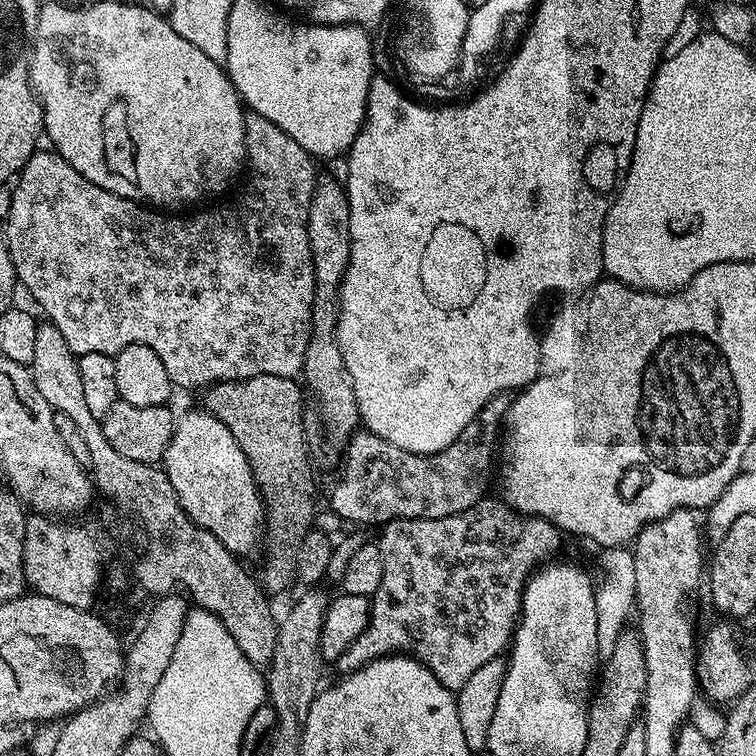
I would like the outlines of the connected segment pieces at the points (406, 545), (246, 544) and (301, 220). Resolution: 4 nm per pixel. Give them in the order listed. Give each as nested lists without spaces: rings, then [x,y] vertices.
[[[482,499],[474,506],[470,506],[470,510],[459,512],[456,516],[389,520],[379,529],[378,543],[382,554],[382,586],[378,586],[378,590],[370,598],[372,601],[372,618],[368,628],[340,656],[338,667],[341,668],[341,673],[356,672],[360,668],[365,668],[370,662],[380,660],[384,656],[403,654],[425,664],[434,674],[434,678],[438,678],[438,682],[442,682],[442,686],[455,690],[462,687],[481,666],[486,666],[486,662],[497,659],[503,648],[505,651],[509,647],[520,618],[520,610],[524,603],[524,588],[528,585],[528,579],[532,577],[533,572],[537,571],[538,566],[549,563],[555,557],[552,555],[560,548],[562,533],[549,520],[543,520],[537,516],[522,516],[519,512],[513,510],[510,505],[505,504],[503,499],[492,499]]]
[[[199,410],[200,412],[188,412],[184,417],[176,420],[176,429],[172,431],[170,438],[170,446],[166,446],[166,454],[162,461],[162,467],[166,475],[170,478],[170,486],[174,486],[178,502],[182,506],[182,510],[186,510],[186,514],[200,528],[205,528],[210,534],[214,534],[214,538],[218,538],[218,542],[222,542],[222,546],[226,546],[226,550],[230,550],[233,556],[237,558],[245,558],[252,551],[257,551],[258,545],[262,540],[262,525],[264,524],[264,501],[260,499],[260,491],[256,488],[256,479],[250,470],[250,462],[246,462],[246,454],[242,454],[242,446],[238,446],[238,442],[234,442],[234,434],[230,434],[230,430],[223,424],[218,417],[210,411]]]
[[[255,114],[245,115],[246,130],[246,176],[248,181],[240,192],[240,197],[225,208],[212,208],[209,212],[196,212],[183,220],[180,214],[165,215],[163,211],[153,210],[138,200],[127,200],[110,190],[102,190],[94,182],[90,182],[66,158],[62,158],[55,150],[37,150],[26,162],[24,169],[15,177],[16,189],[12,192],[12,201],[8,204],[8,225],[2,232],[3,239],[8,242],[8,253],[16,271],[16,279],[21,285],[28,287],[28,292],[40,303],[47,319],[58,330],[62,330],[62,338],[66,338],[66,346],[77,358],[86,354],[106,354],[115,356],[131,344],[145,344],[162,358],[162,366],[166,366],[166,374],[170,374],[173,385],[180,388],[207,389],[223,380],[245,380],[258,374],[274,374],[275,376],[299,377],[304,371],[306,358],[306,342],[310,342],[312,327],[310,314],[314,306],[314,266],[310,254],[310,238],[308,237],[308,215],[310,202],[318,183],[313,157],[308,155],[290,134],[278,130],[274,122]]]

